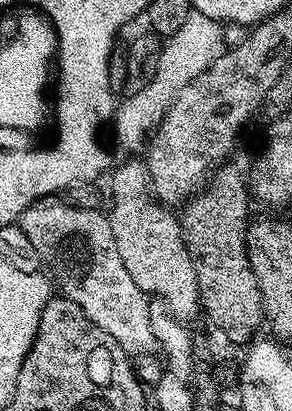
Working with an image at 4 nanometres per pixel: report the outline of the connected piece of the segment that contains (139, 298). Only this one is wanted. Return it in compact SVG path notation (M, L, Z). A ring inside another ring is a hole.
M48 197L24 209L17 224L33 241L44 264L59 263L66 255L79 251L83 264L76 275L64 281L62 294L73 301L73 305L81 305L85 317L89 317L97 329L105 329L105 333L121 345L127 356L138 360L156 354L159 342L149 326L151 303L148 296L137 289L133 277L129 277L129 269L125 269L121 253L117 253L117 237L113 237L110 218L102 210L77 209L62 198Z

